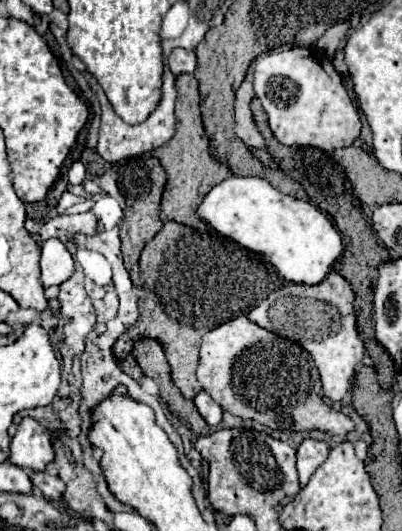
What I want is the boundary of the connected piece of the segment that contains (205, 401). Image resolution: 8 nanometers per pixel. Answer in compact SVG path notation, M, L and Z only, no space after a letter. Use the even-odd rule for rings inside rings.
M200 391L194 397L194 405L196 405L196 409L200 411L200 415L204 417L204 421L210 427L214 427L214 425L218 425L222 421L222 409L220 409L220 405L206 391Z

